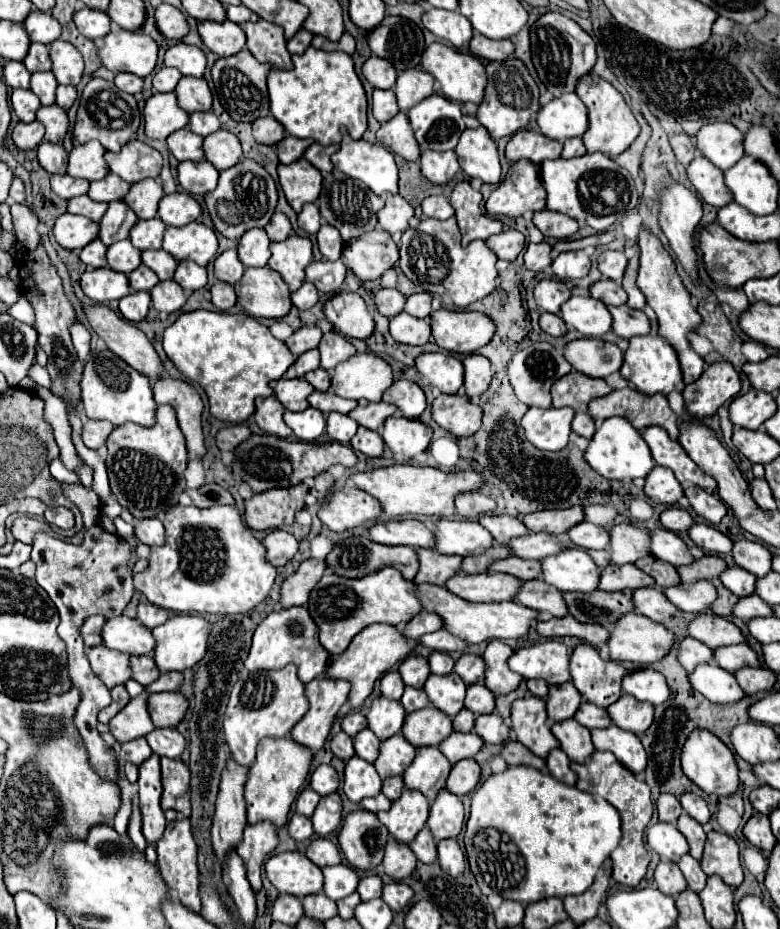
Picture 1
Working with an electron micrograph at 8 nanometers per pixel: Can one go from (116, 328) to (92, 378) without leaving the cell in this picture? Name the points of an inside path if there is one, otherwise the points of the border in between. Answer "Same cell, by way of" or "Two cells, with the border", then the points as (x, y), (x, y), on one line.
Two cells, with the border (107, 349), (114, 352), (114, 355), (122, 358), (129, 366), (135, 368), (143, 376), (148, 376), (151, 381)

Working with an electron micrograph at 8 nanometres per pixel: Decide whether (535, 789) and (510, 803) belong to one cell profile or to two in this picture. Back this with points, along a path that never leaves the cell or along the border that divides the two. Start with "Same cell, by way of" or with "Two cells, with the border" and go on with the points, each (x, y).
Same cell, by way of (522, 793)

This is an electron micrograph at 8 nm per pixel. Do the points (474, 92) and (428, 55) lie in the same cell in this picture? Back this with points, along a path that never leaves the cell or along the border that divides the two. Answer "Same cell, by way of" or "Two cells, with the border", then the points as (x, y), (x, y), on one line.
Same cell, by way of (456, 78)

